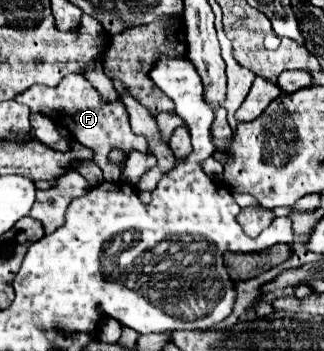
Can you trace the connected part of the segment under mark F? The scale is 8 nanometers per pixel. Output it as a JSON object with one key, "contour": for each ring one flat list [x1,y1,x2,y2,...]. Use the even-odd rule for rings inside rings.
{"contour":[[68,75,66,79,62,79,58,83,58,87,46,87,46,85,28,87,26,91,22,91,16,97,16,101,26,105,26,107,30,107,30,111,34,111,34,113,42,113,42,115,50,117,54,123,64,125,74,139,78,139,82,145,90,147,94,151,94,161,102,169,106,181,114,183,122,175,122,167,120,165,108,163,108,153,114,147,122,149,126,155,132,149,148,151,146,139,134,135,130,131,130,121,128,121,128,115,126,115,126,109,124,109,122,101,118,99,114,103,104,103,100,99,98,91,90,83,86,83,86,79,82,79,82,75]]}

